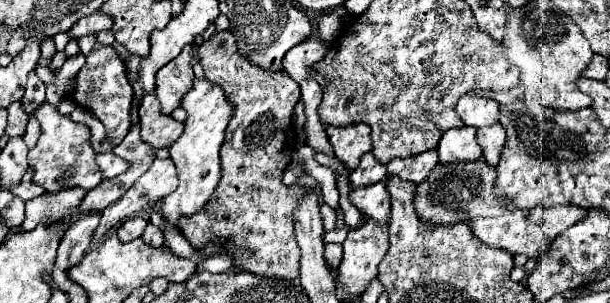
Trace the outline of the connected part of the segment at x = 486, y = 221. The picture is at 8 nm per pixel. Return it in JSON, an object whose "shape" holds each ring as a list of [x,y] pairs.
{"shape":[[[485,161],[479,163],[451,163],[435,167],[423,185],[417,185],[415,195],[415,209],[419,217],[429,223],[439,225],[453,225],[453,223],[469,223],[477,239],[481,239],[489,247],[507,249],[513,255],[525,253],[529,259],[539,259],[551,239],[565,231],[567,227],[575,225],[579,219],[587,215],[587,209],[579,207],[535,207],[535,209],[517,209],[511,203],[507,207],[495,197],[493,193],[495,183],[495,169],[489,167]]]}

